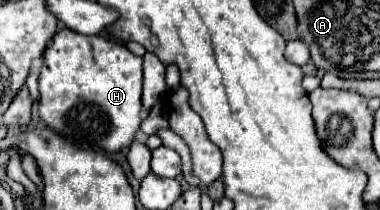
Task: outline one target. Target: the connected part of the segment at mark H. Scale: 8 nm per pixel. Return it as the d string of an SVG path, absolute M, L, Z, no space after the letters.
M67 28L59 30L51 44L45 50L45 62L39 74L39 118L53 128L65 140L77 144L85 150L95 150L103 154L119 152L125 146L131 146L139 126L141 126L141 86L143 86L143 60L131 54L121 42L101 38L101 36L83 36Z

